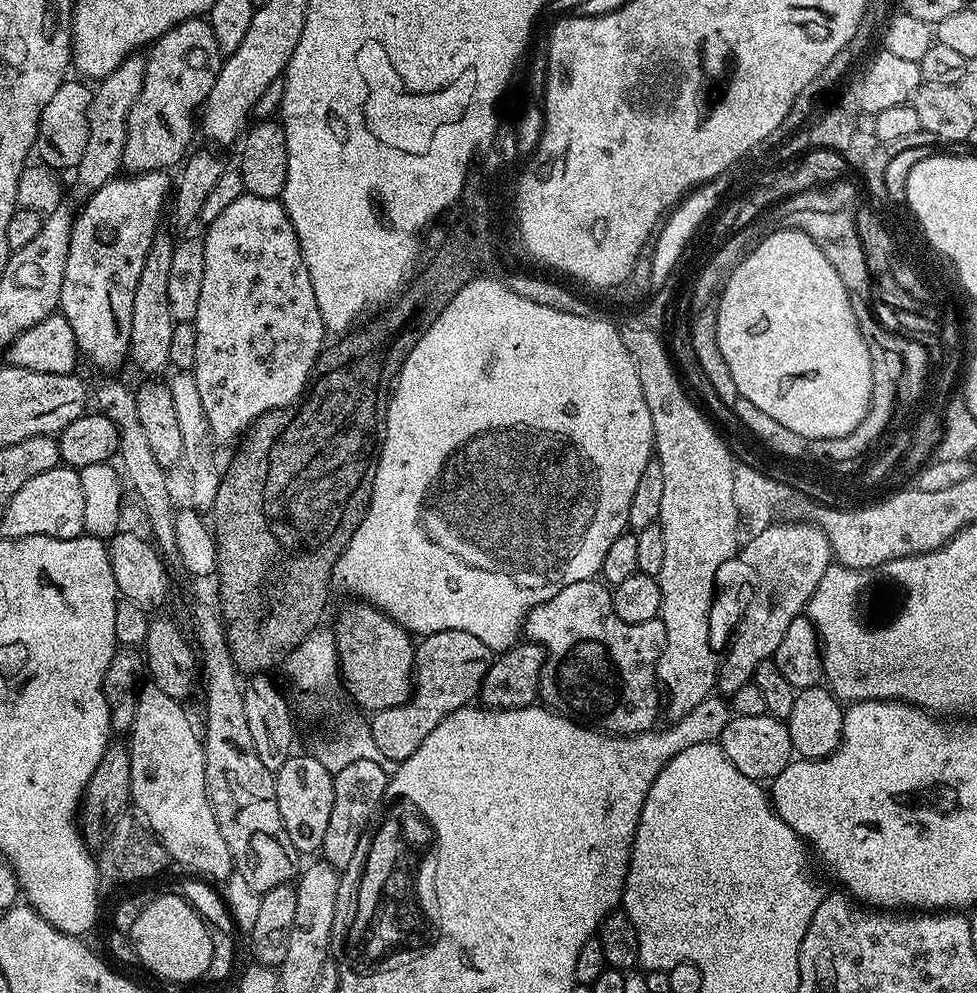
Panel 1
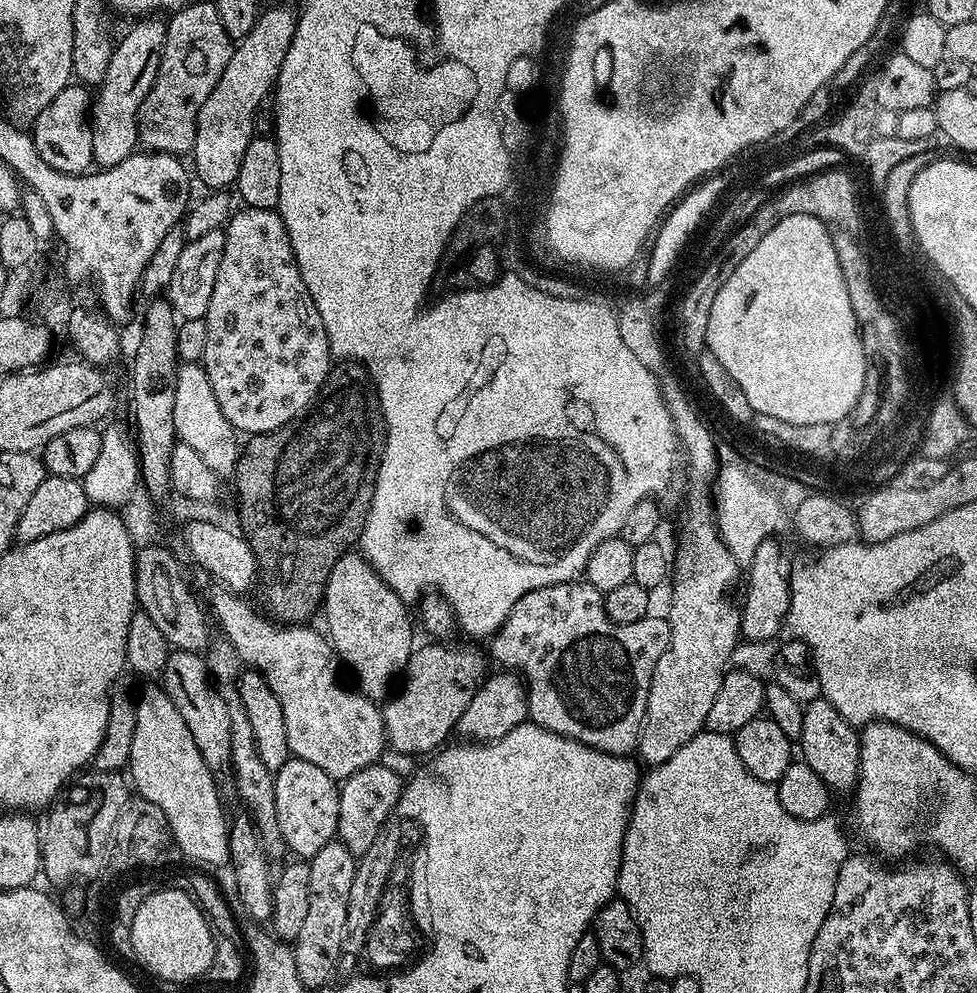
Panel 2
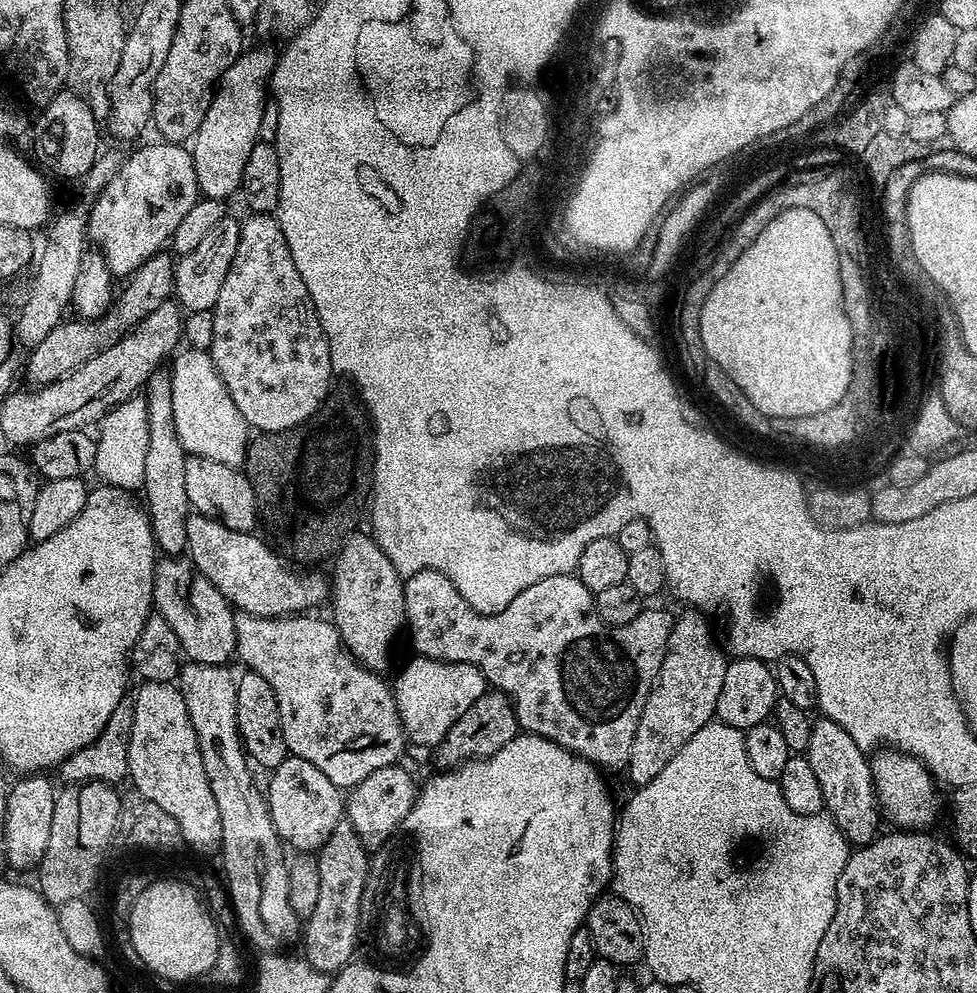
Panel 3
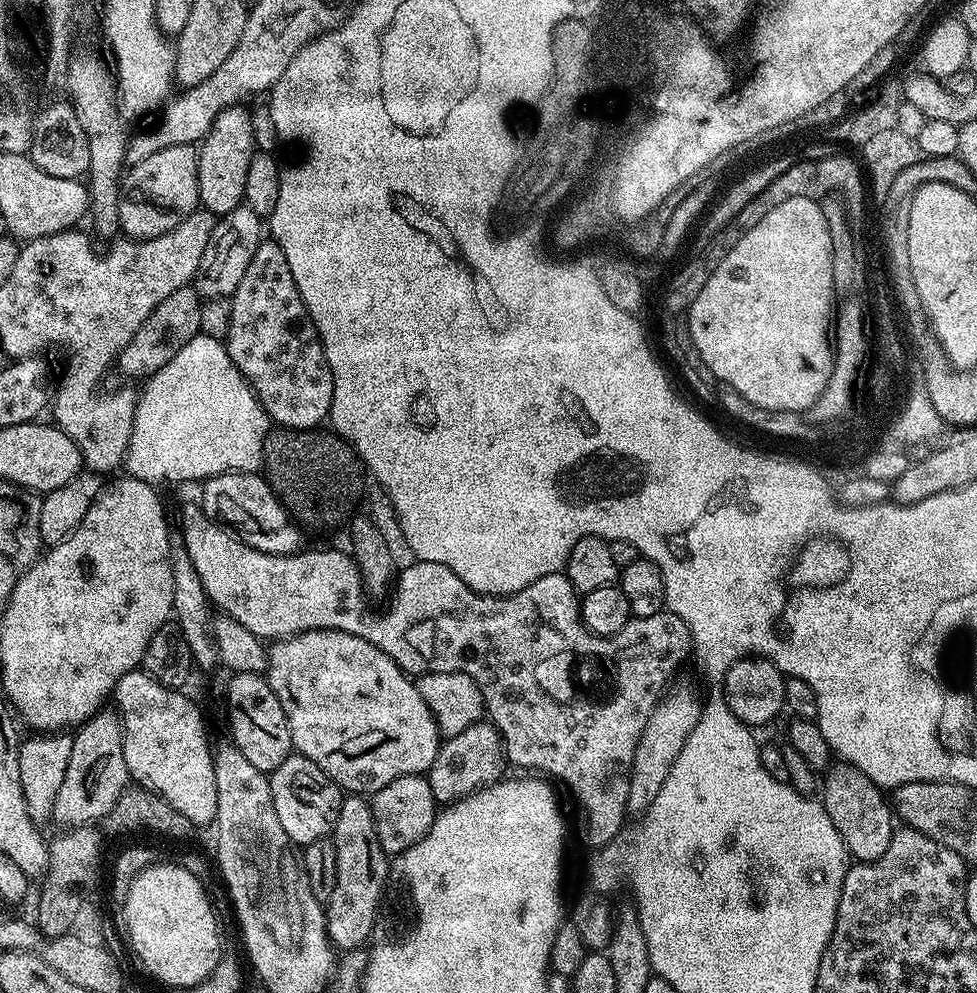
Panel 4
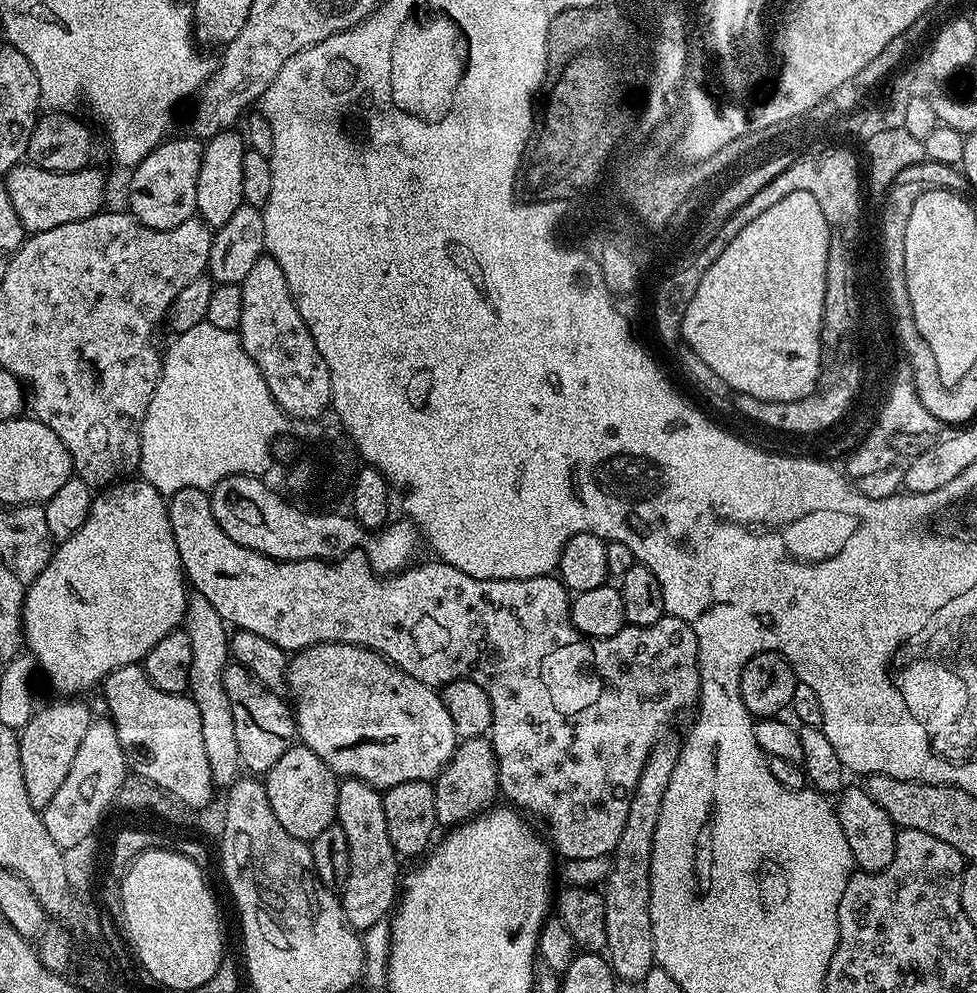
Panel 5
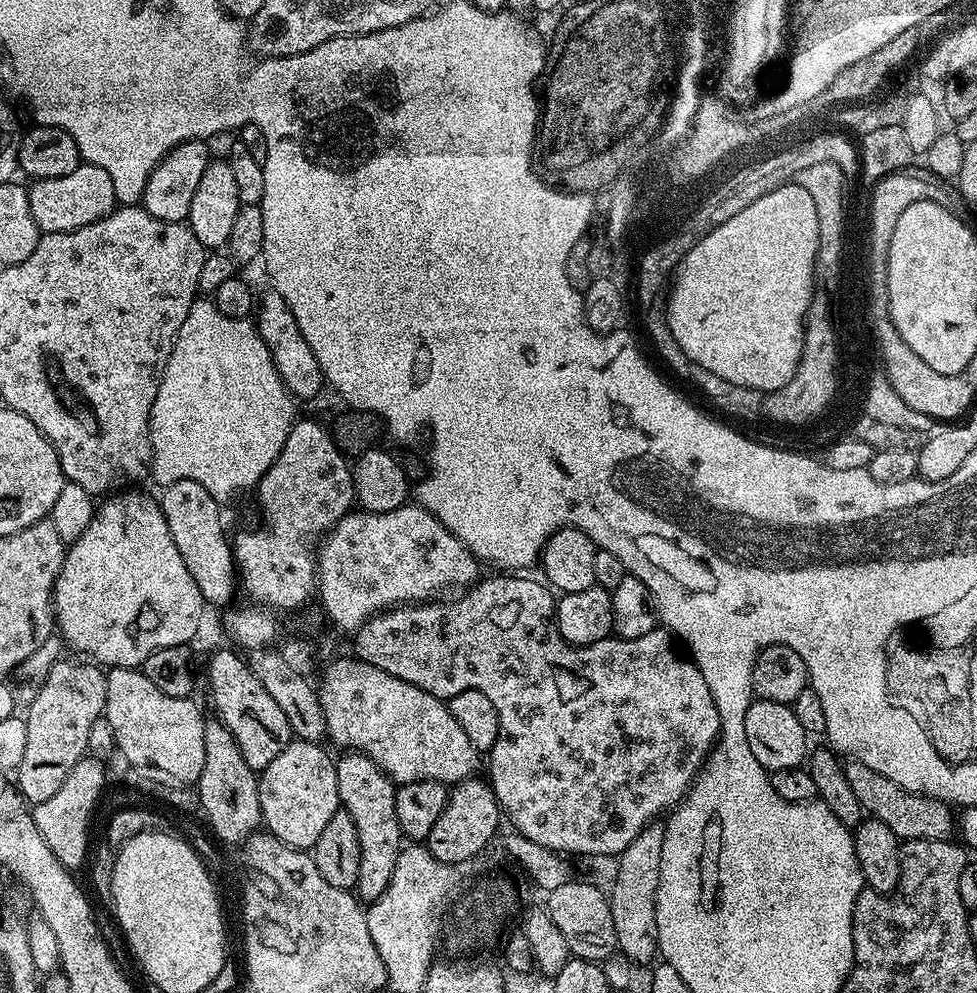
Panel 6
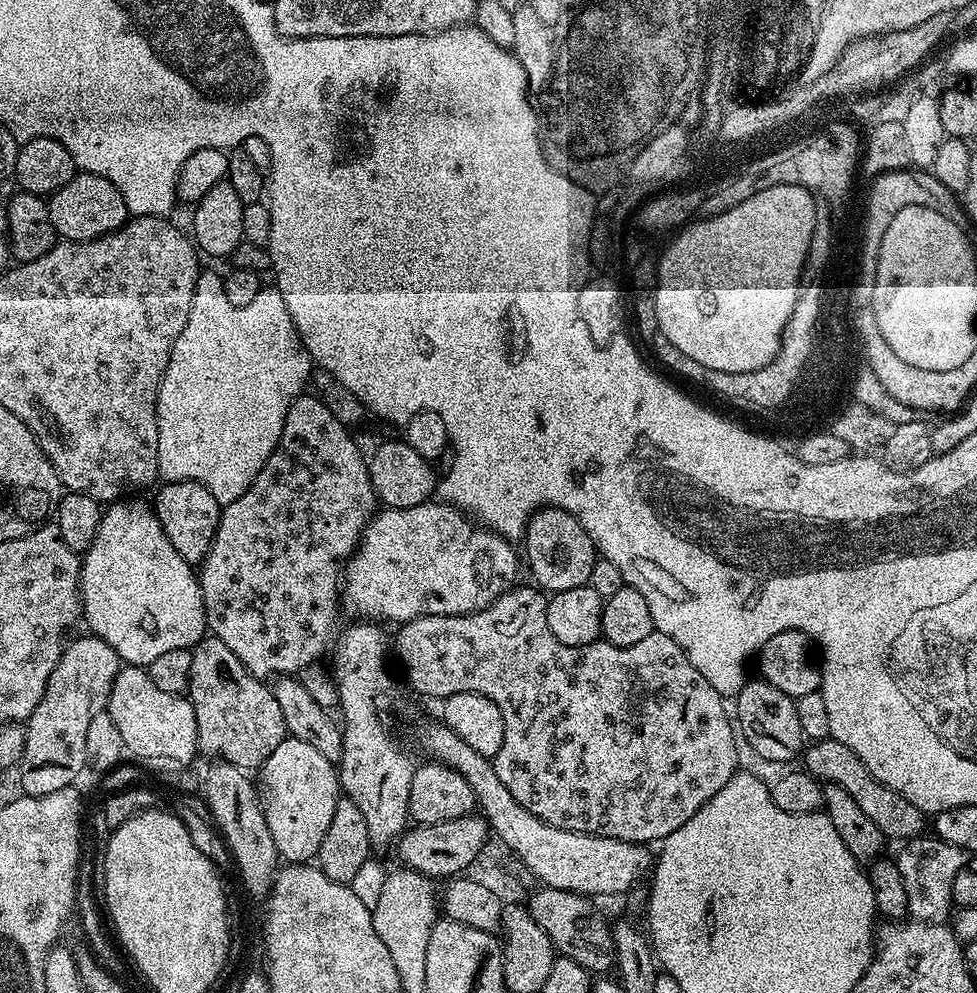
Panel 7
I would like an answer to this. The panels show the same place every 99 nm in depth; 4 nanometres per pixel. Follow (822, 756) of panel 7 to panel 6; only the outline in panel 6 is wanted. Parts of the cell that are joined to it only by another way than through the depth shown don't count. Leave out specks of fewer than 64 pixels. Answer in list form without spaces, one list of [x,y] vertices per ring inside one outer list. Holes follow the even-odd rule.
[[[852,758],[844,764],[846,782],[850,782],[850,790],[854,790],[854,798],[858,798],[861,809],[871,819],[886,822],[890,830],[901,842],[905,840],[946,840],[954,832],[954,812],[943,800],[935,800],[917,792],[908,792],[900,788],[890,778],[878,774],[878,770],[870,770],[870,766],[862,766],[860,761]]]

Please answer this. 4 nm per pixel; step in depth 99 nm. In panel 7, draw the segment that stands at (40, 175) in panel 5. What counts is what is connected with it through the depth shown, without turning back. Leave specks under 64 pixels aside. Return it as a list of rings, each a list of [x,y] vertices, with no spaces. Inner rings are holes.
[[[80,172],[73,180],[66,182],[66,186],[62,186],[53,192],[46,200],[48,213],[50,214],[50,222],[54,226],[57,237],[64,240],[96,240],[100,236],[106,236],[110,232],[116,232],[130,219],[130,213],[126,202],[122,198],[122,194],[115,186],[106,178],[95,176],[89,172]]]

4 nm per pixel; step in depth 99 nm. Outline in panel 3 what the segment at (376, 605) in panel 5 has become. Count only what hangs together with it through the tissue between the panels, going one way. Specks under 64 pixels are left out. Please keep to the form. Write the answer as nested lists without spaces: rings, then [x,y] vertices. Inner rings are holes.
[[[192,514],[186,522],[186,538],[186,552],[196,571],[226,597],[233,609],[275,618],[316,610],[323,600],[325,603],[329,599],[330,580],[325,573],[323,576],[320,570],[297,570],[289,566],[252,532],[230,530],[218,520]],[[423,568],[418,574],[409,576],[404,580],[406,632],[407,635],[412,635],[412,644],[416,647],[415,651],[419,655],[429,656],[435,660],[449,660],[450,662],[474,666],[483,674],[485,681],[495,691],[503,692],[505,696],[514,701],[517,725],[525,733],[553,740],[555,744],[562,746],[566,751],[574,753],[575,756],[581,756],[584,760],[589,760],[591,764],[604,770],[607,768],[623,769],[627,765],[630,758],[630,746],[634,742],[634,730],[638,730],[638,718],[642,718],[642,706],[646,706],[646,698],[650,694],[652,684],[656,681],[656,675],[659,674],[664,661],[664,651],[668,649],[673,617],[659,612],[656,608],[651,608],[640,612],[638,618],[634,618],[634,622],[626,622],[626,626],[613,628],[610,624],[604,624],[600,615],[596,613],[594,593],[580,581],[579,576],[569,574],[542,578],[538,582],[534,582],[534,586],[522,590],[522,594],[518,594],[518,598],[514,598],[514,602],[510,602],[510,606],[506,606],[506,610],[493,616],[483,616],[468,605],[466,598],[462,598],[462,594],[458,594],[458,590],[452,585],[450,578],[438,570]]]

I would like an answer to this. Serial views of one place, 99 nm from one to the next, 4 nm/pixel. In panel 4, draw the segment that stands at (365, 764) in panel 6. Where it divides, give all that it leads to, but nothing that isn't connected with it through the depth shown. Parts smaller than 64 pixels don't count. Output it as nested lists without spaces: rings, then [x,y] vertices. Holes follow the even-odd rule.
[[[348,794],[340,801],[340,813],[338,822],[332,828],[330,837],[336,855],[336,877],[334,878],[334,890],[326,901],[324,914],[324,927],[328,939],[336,950],[363,949],[376,924],[376,907],[382,904],[382,893],[386,888],[390,856],[382,850],[378,842],[378,834],[372,817],[372,805],[363,795]]]

